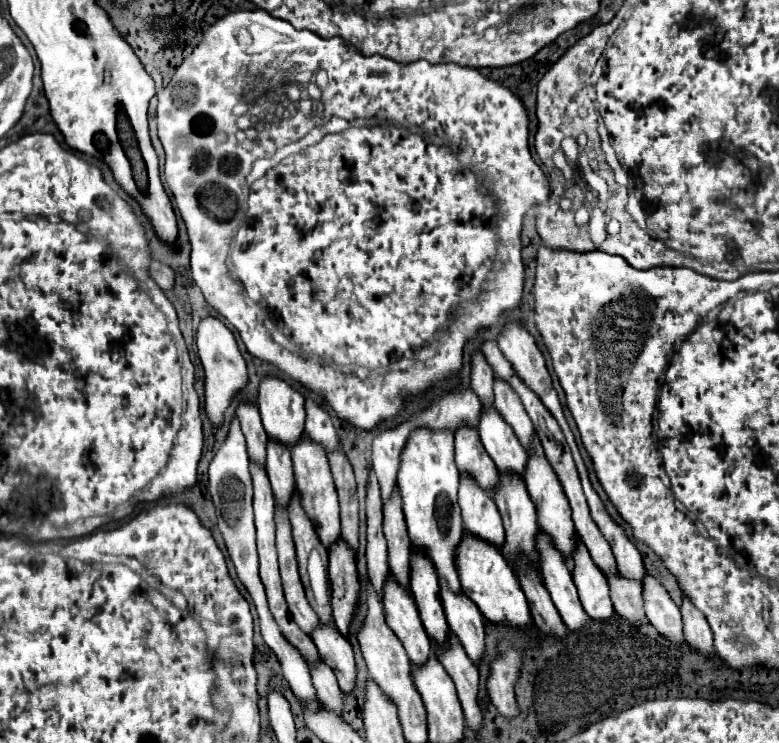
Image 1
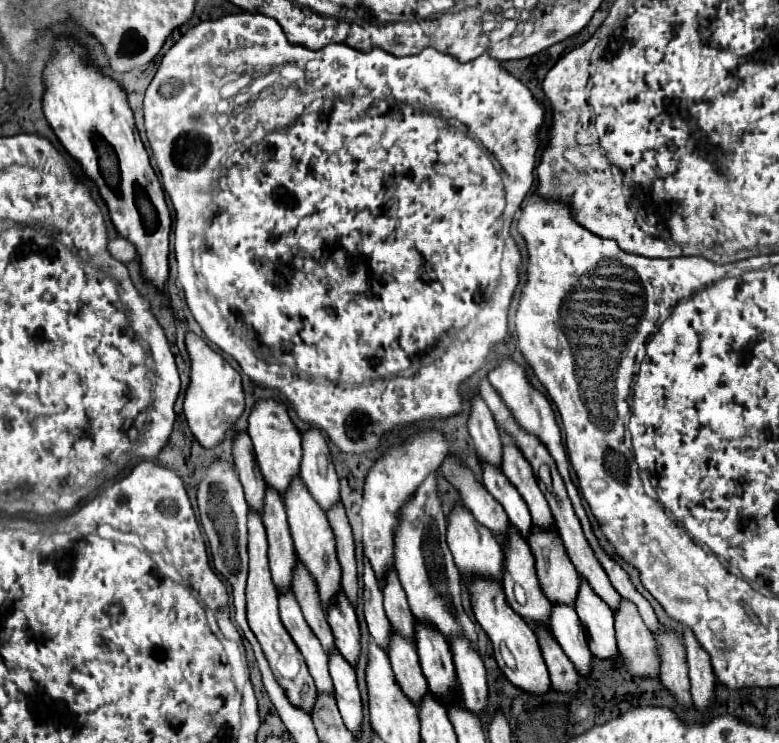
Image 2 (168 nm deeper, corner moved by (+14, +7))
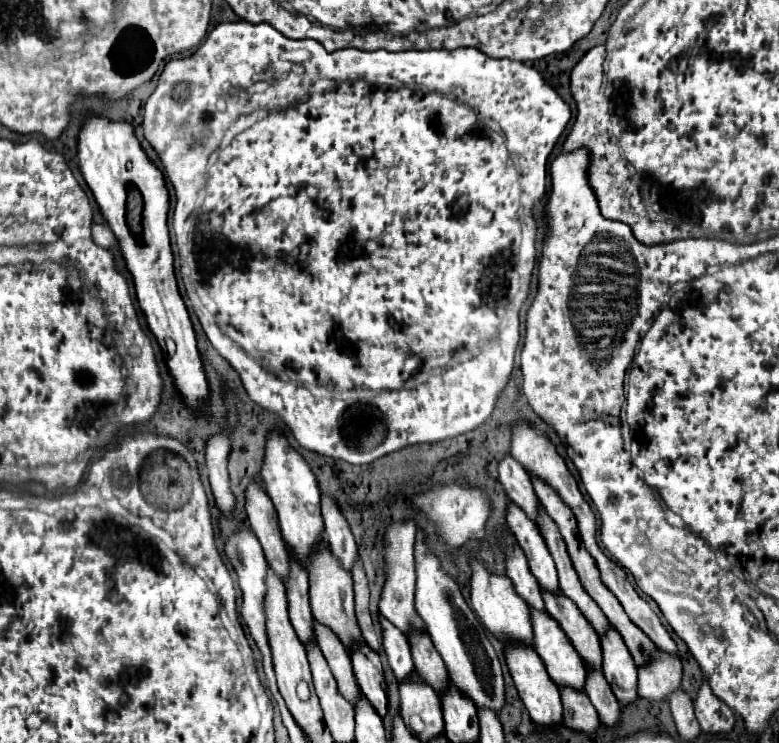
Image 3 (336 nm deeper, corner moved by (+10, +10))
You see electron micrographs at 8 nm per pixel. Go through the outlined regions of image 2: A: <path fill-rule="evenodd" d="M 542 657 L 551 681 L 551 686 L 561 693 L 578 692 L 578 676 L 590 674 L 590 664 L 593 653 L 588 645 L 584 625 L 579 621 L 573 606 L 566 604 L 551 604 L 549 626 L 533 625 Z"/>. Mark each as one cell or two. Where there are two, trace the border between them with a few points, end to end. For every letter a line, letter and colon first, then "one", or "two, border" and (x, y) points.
A: two, border (549, 626), (548, 629), (551, 635), (561, 646), (561, 649), (579, 673)

